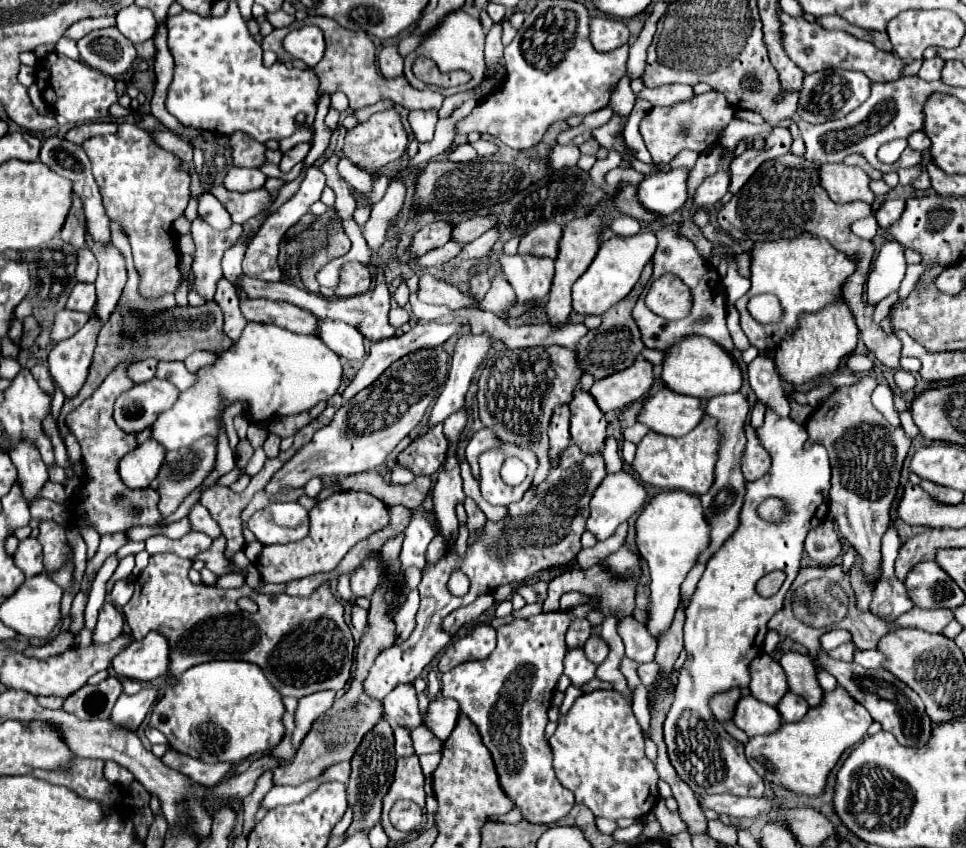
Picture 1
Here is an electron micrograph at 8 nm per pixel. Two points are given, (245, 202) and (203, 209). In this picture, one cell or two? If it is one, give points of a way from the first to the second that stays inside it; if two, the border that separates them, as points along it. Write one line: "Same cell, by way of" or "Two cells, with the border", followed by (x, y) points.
Two cells, with the border (210, 190), (225, 206), (229, 215), (231, 215), (232, 223)

